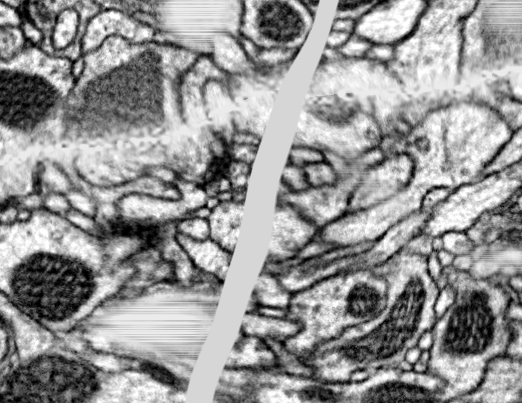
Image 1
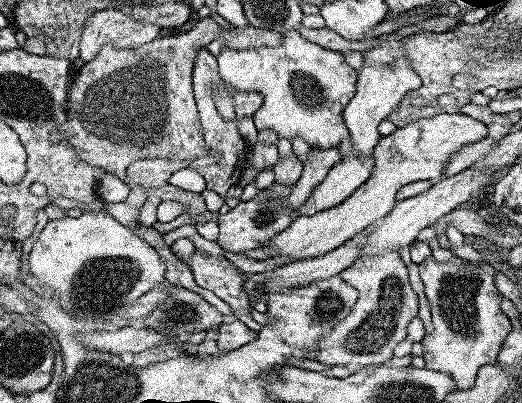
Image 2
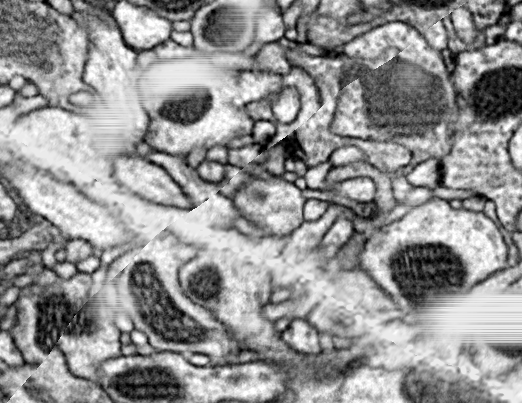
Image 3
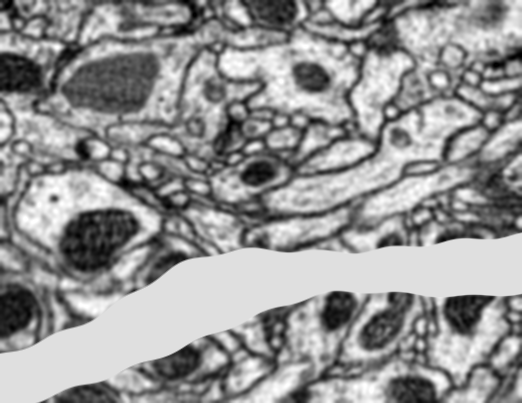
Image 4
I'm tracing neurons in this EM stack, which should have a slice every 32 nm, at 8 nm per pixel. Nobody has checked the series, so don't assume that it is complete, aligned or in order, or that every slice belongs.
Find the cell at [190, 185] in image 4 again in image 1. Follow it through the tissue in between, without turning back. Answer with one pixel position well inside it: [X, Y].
[195, 227]

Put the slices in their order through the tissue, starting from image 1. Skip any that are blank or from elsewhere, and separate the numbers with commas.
1, 3, 2, 4

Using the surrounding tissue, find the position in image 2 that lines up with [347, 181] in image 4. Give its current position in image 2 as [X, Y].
[344, 218]

